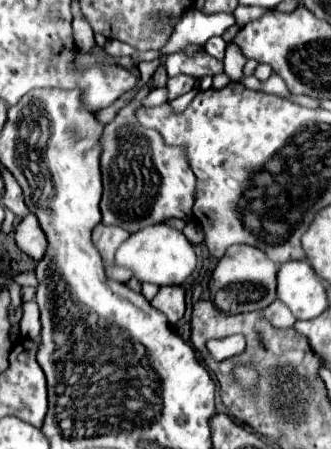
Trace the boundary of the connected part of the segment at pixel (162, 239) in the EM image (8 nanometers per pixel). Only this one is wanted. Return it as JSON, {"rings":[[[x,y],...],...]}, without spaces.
{"rings":[[[163,223],[163,225],[149,225],[147,229],[139,229],[137,233],[129,235],[129,239],[117,249],[115,263],[131,267],[133,275],[141,283],[147,281],[163,287],[163,285],[181,285],[197,267],[197,255],[193,251],[193,245],[181,231]]]}

